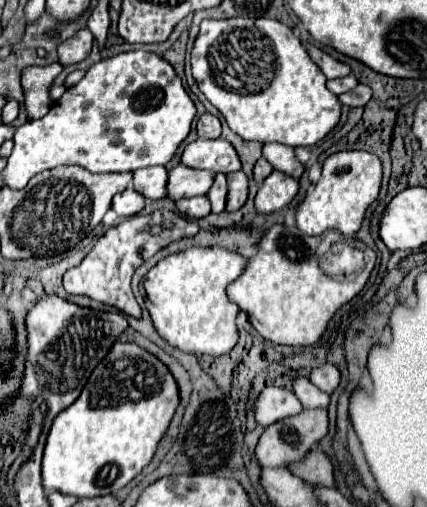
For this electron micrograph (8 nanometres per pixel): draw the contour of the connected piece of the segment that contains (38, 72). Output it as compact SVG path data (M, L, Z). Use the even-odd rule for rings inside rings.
M51 63L47 67L27 67L23 71L23 89L25 89L25 113L27 121L35 117L47 115L51 107L49 87L53 79L61 73L59 63Z

